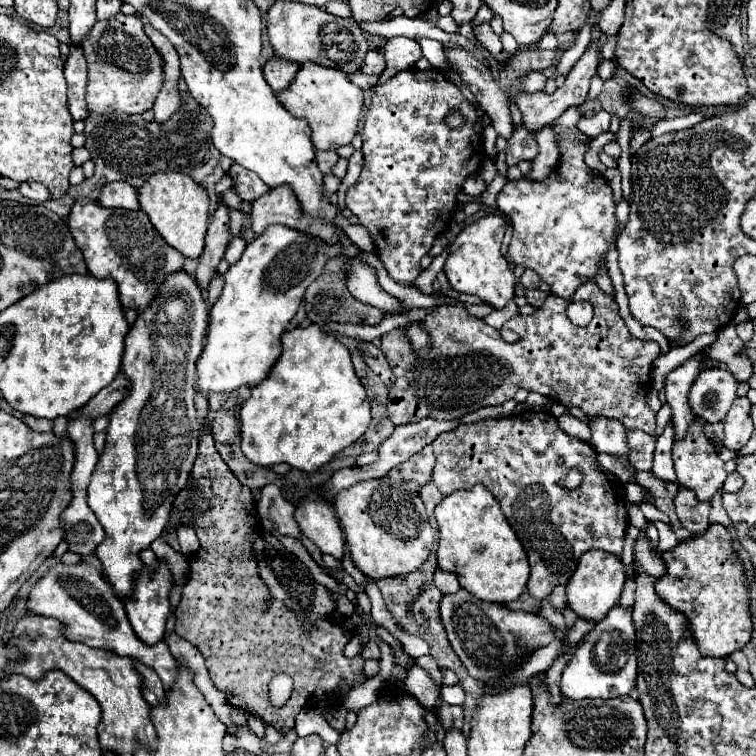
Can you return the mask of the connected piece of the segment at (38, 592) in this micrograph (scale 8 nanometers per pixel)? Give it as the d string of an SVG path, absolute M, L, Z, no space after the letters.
M53 561L49 571L31 589L27 597L27 609L29 613L61 621L63 633L69 641L79 641L95 649L109 649L121 657L133 657L143 665L155 669L165 689L173 685L177 675L177 661L169 653L169 647L163 641L149 647L137 639L125 615L123 603L113 595L111 585L101 577L101 573L93 565L65 565L61 561Z

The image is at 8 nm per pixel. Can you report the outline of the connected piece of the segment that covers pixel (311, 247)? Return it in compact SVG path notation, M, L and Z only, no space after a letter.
M269 225L263 237L257 237L253 243L247 245L243 257L225 273L223 293L209 313L209 333L205 339L205 349L197 359L199 375L197 389L203 395L219 391L229 393L239 389L241 385L255 387L267 377L269 369L281 355L279 343L287 323L295 317L299 303L305 295L305 289L319 277L327 263L327 255L323 249L325 249L323 239L311 237L309 233L299 233L297 229L287 229L285 225Z

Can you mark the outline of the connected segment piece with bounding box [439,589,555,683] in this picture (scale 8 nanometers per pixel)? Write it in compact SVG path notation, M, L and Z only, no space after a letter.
M467 589L443 595L439 611L453 651L467 667L469 675L483 683L495 681L497 677L505 675L505 671L513 663L513 657L517 657L517 647L533 651L545 647L549 641L555 639L555 627L543 617L523 611L511 611L499 603L481 601L479 597L473 597L473 593L469 593Z

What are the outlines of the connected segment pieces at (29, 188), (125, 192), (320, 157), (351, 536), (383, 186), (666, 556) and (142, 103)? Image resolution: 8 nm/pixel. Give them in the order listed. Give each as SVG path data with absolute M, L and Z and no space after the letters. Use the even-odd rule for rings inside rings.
M29 181L29 183L21 183L19 191L21 191L21 195L25 195L25 197L29 197L29 199L33 199L33 201L39 201L39 203L51 199L51 195L47 193L47 189L45 189L43 185L33 183L33 181Z
M119 181L119 183L107 183L99 195L99 205L109 207L109 209L131 209L137 211L139 209L139 201L137 201L137 191Z
M315 151L315 161L317 161L317 167L321 169L321 173L331 173L331 167L335 165L337 159L339 159L339 155L335 151Z
M383 479L361 481L335 495L335 513L341 521L351 561L369 579L407 575L419 569L431 553L433 529L419 493L413 489L399 489Z
M407 69L407 71L401 71L397 73L393 79L385 81L385 83L377 83L375 87L371 87L371 107L367 111L367 117L365 117L365 127L361 131L361 137L363 137L363 171L359 175L359 179L355 181L353 187L347 189L347 207L351 209L351 213L359 219L359 225L363 225L367 231L369 231L369 237L373 239L373 245L377 247L377 255L379 259L383 261L383 267L387 269L389 277L395 279L397 283L401 285L411 285L417 275L421 273L421 257L429 253L433 241L437 235L445 233L447 231L447 225L449 225L449 219L453 215L453 209L457 205L457 193L461 189L461 185L465 183L465 179L469 175L473 175L475 171L479 171L481 167L481 161L483 161L483 151L481 151L481 139L475 131L475 123L477 123L477 111L473 109L473 105L463 97L463 93L453 85L449 83L441 73L437 71L419 71L419 69ZM451 111L459 111L461 117L465 119L465 123L459 127L459 129L451 129L445 125L445 117L451 113Z
M709 525L703 535L691 535L671 551L663 551L661 559L667 571L655 581L655 591L661 601L687 617L699 651L705 657L725 659L741 649L751 639L753 623L745 573L731 549L729 531L723 525Z
M115 15L109 21L97 21L83 41L87 57L87 109L89 113L129 113L139 115L153 107L163 85L161 57L143 31L137 15Z

